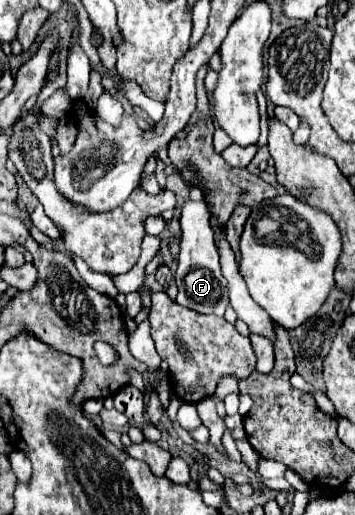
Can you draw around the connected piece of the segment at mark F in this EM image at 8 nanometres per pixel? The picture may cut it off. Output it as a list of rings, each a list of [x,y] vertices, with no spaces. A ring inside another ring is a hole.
[[[204,199],[184,201],[182,211],[180,211],[180,227],[182,227],[180,257],[178,257],[178,269],[174,275],[176,285],[178,285],[176,303],[186,305],[188,309],[194,309],[198,313],[212,313],[212,315],[222,317],[228,305],[228,299],[226,299],[228,283],[220,273],[218,249],[212,237],[212,227],[210,227],[210,209]]]

